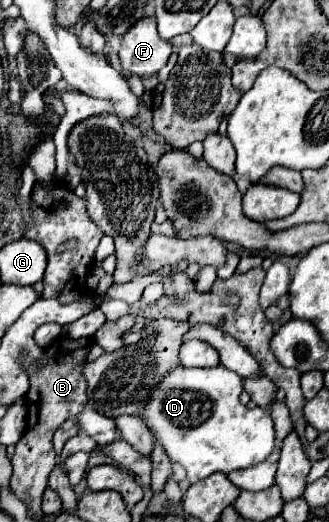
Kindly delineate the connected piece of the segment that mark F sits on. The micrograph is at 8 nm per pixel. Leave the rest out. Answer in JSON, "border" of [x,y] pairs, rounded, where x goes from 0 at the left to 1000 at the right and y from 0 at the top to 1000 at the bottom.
{"border":[[[468,34],[419,38],[377,69],[365,88],[365,119],[383,142],[462,146],[517,111],[517,80],[492,77]]]}

